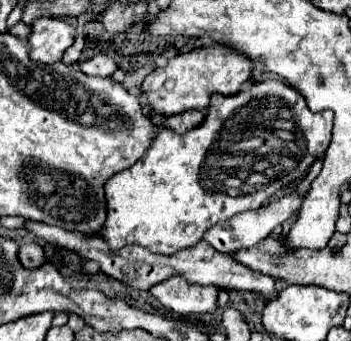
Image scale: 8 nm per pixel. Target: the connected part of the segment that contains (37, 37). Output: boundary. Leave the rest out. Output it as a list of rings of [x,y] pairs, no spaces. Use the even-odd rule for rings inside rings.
[[[59,17],[37,19],[31,27],[33,31],[27,41],[31,47],[29,57],[35,63],[43,63],[43,65],[57,63],[61,61],[65,49],[73,45],[75,29]]]

